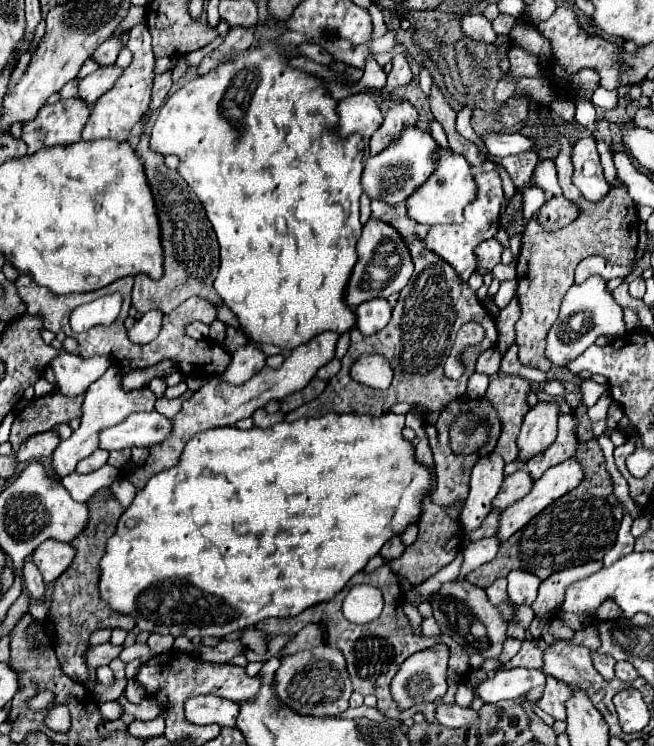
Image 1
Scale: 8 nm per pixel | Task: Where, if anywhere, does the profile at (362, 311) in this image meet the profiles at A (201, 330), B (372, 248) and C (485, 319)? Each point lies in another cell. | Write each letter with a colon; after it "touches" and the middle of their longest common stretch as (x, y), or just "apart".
A: apart
B: touches (369, 300)
C: touches (378, 330)

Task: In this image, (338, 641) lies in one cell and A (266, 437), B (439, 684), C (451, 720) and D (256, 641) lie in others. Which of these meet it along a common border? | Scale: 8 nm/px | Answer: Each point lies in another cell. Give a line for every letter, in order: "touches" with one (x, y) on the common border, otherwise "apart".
A: touches (328, 600)
B: touches (425, 701)
C: touches (437, 706)
D: touches (262, 633)

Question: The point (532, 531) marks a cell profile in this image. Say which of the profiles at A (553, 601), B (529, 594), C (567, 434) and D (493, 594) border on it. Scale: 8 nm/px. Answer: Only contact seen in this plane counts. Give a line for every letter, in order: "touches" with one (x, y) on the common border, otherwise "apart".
A: touches (571, 567)
B: touches (524, 570)
C: touches (575, 449)
D: touches (495, 580)

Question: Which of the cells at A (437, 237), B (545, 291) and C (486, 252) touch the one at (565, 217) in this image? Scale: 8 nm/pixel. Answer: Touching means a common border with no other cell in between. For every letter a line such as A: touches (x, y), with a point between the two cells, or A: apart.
A: apart
B: touches (576, 206)
C: apart

